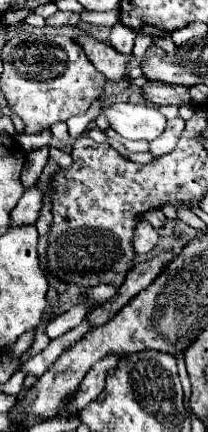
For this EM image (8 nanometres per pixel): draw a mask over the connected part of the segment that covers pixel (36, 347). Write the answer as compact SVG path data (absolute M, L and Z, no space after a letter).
M48 316L46 317L45 321L42 325L38 325L35 329L35 340L32 346L20 357L20 364L23 365L26 363L31 357L35 356L40 351L44 350L46 346L49 344L50 339L44 333L44 329L46 325L53 319L52 317L55 316Z

